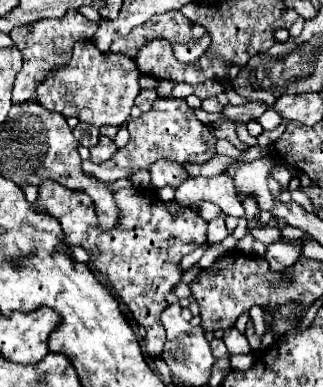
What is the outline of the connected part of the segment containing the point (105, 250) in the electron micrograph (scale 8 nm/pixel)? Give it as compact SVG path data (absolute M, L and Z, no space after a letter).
M44 180L38 188L40 198L34 208L44 208L48 214L58 218L66 244L82 246L92 250L92 264L98 272L106 274L118 298L132 310L138 324L146 328L146 350L152 358L162 356L162 344L166 340L160 314L168 306L166 294L180 282L180 260L206 244L208 222L192 208L180 206L178 202L164 202L156 192L142 188L128 188L116 192L116 204L120 208L120 222L112 232L100 232L96 228L96 214L92 210L92 198L84 192L70 190L54 180Z

